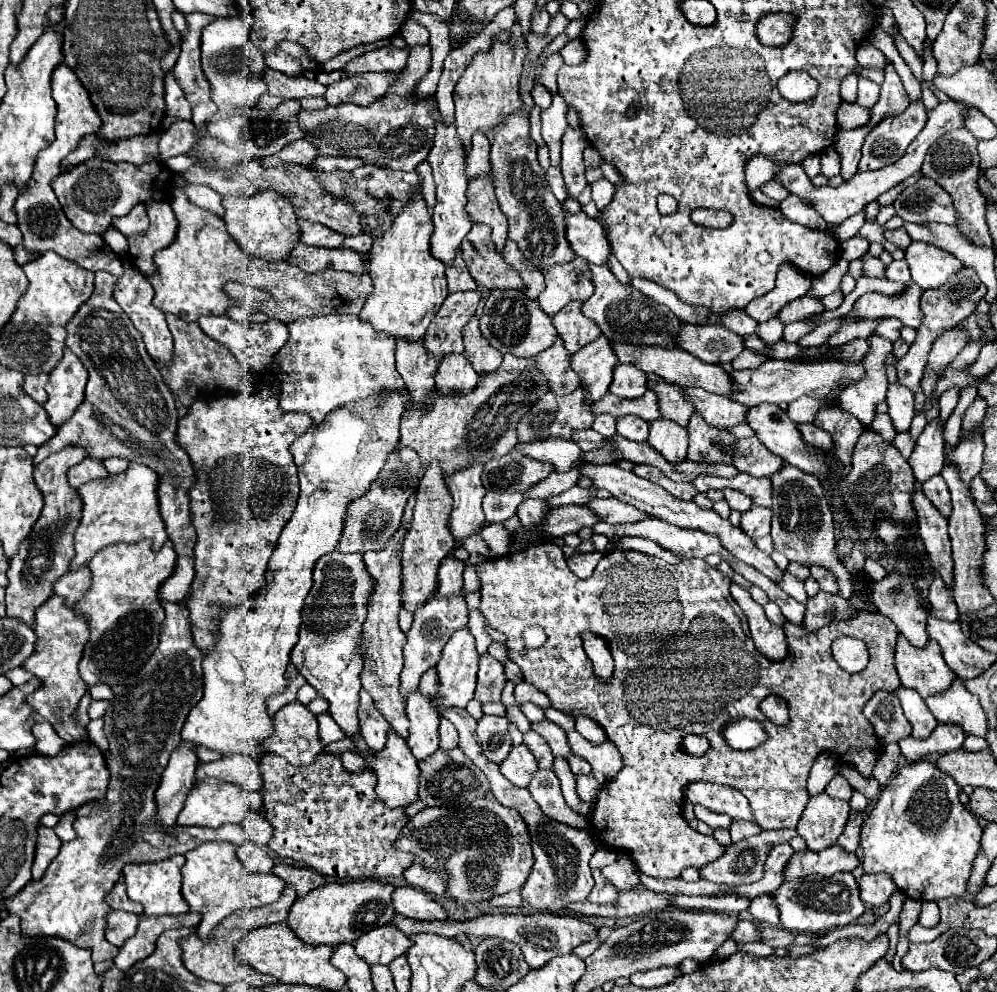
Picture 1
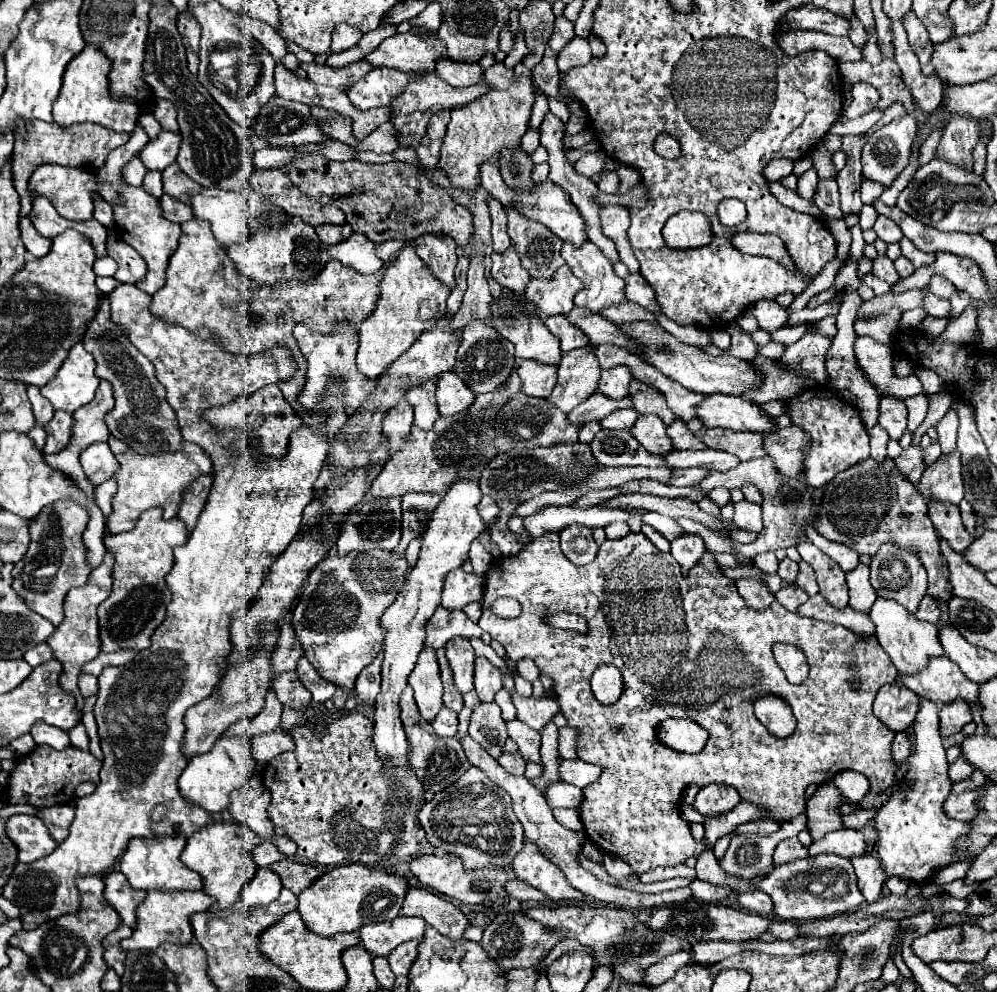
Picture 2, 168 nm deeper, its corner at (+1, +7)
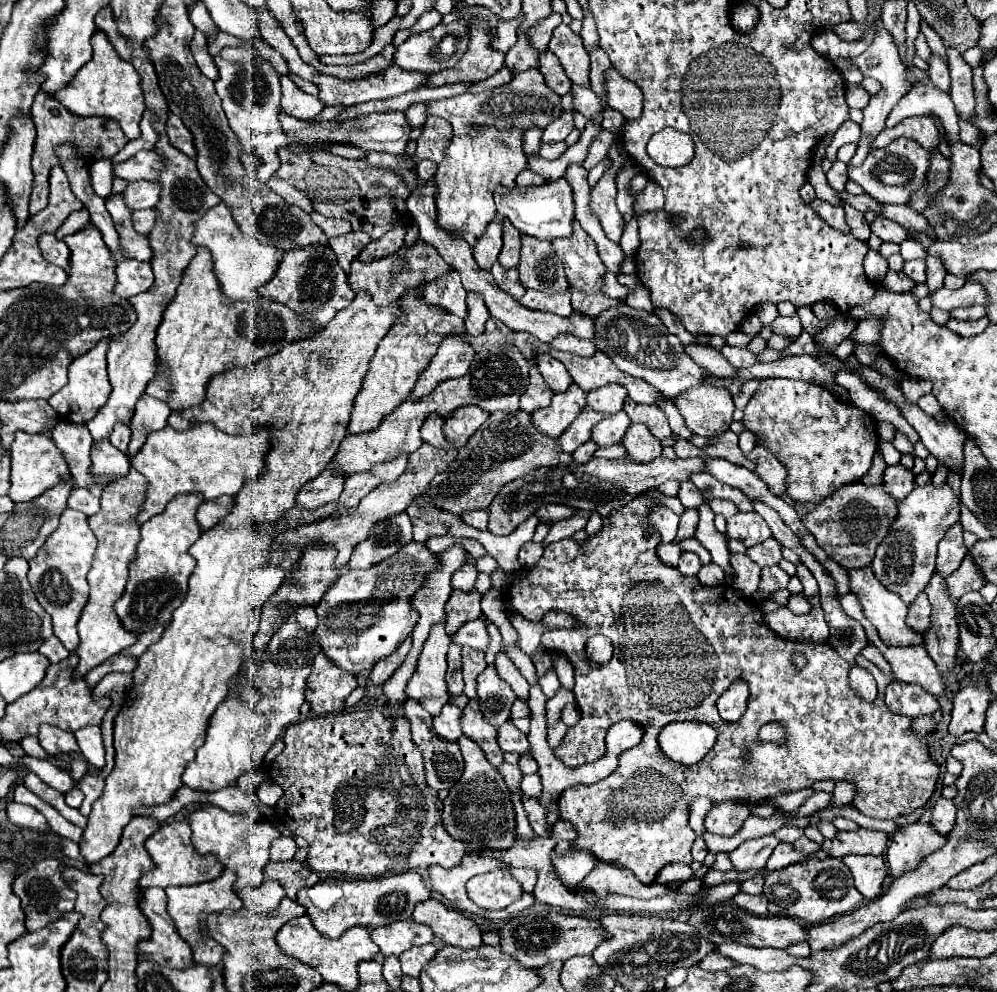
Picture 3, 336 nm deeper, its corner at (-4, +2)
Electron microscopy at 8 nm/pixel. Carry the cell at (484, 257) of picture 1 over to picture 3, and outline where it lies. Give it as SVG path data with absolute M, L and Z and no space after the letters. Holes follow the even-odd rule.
M286 148L278 150L278 158L278 176L304 192L316 212L332 218L346 218L352 224L352 230L362 230L372 240L378 240L394 226L408 226L412 222L406 208L406 200L412 192L406 182L388 168L372 168L364 160L346 160L326 152L296 156Z

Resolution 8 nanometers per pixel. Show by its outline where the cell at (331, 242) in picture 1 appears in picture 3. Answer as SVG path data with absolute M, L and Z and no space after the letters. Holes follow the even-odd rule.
M348 232L342 236L336 236L330 240L330 248L336 254L338 264L348 272L350 270L350 262L360 254L360 250L370 242L368 234L362 232Z

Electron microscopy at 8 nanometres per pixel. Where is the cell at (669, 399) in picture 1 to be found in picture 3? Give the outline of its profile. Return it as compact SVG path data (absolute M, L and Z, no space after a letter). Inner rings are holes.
M626 398L624 402L624 412L630 416L630 420L636 424L636 422L642 422L646 424L652 434L660 440L672 436L672 430L668 426L668 420L666 420L666 414L662 412L662 408L658 408L656 404L636 404L632 402L632 398Z

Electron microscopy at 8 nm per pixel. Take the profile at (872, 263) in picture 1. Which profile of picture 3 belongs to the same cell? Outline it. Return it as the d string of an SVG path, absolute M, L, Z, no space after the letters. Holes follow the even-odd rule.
M888 270L888 274L884 276L884 282L882 286L890 292L910 292L914 282L904 274L904 272L894 272L894 270Z

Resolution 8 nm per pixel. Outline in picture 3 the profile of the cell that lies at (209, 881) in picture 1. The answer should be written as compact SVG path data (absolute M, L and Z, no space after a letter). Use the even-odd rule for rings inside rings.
M206 806L190 816L192 846L198 854L214 854L216 860L226 868L236 872L234 892L250 886L260 886L264 882L264 866L268 864L268 850L272 840L280 838L280 832L258 812L234 816L216 806Z

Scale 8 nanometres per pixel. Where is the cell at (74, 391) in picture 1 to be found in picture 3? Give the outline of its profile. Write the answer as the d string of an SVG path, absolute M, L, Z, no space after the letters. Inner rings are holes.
M108 340L98 342L88 354L82 354L80 358L76 358L72 362L72 366L68 368L68 384L58 390L48 404L68 422L76 422L76 424L86 424L88 420L92 420L96 416L96 410L100 406L104 406L104 400L108 400L110 394L110 382L108 382L108 374L106 374L106 348L108 348Z

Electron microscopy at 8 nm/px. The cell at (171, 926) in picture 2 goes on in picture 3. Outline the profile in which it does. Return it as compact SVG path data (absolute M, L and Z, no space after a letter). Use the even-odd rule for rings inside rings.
M224 870L220 878L212 880L212 882L204 882L200 886L184 886L184 888L166 888L166 896L168 896L168 916L174 920L174 926L180 934L182 940L186 940L192 946L192 958L200 964L208 964L208 966L218 966L222 962L222 954L224 950L210 938L208 932L204 932L204 924L206 924L206 916L212 912L222 912L226 908L230 910L240 910L242 902L238 894L232 894L232 882L236 880L236 876L232 874L232 870Z

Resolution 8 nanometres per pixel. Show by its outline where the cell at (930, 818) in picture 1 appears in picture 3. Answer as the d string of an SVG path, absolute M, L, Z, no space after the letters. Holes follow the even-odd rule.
M916 820L898 830L890 838L890 846L886 852L888 868L892 878L900 878L900 874L916 870L928 854L934 854L944 846L948 838L940 834L932 822Z

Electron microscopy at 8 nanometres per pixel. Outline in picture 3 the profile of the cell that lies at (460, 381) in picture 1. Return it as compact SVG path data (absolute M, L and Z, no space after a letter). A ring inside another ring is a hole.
M460 406L456 408L444 422L444 436L456 446L464 446L468 438L486 422L488 412L480 410L478 406Z

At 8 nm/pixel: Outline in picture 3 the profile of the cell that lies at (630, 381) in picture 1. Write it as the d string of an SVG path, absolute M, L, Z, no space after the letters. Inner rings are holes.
M606 384L606 386L592 390L586 398L586 404L598 412L616 414L622 410L626 396L628 396L628 392L624 390L622 384Z

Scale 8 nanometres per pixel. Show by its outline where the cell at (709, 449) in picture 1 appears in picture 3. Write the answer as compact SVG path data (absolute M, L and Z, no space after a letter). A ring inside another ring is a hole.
M678 438L678 442L674 444L674 450L678 454L678 458L690 458L690 456L704 456L702 448L696 448L690 440Z

